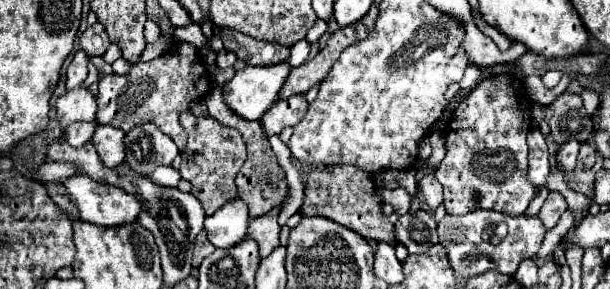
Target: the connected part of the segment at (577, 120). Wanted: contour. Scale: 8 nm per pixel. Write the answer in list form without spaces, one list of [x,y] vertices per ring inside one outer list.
[[[562,93],[550,107],[534,105],[532,117],[536,123],[546,119],[552,129],[552,137],[556,143],[566,143],[570,139],[588,141],[594,135],[594,121],[586,115],[582,97],[574,93]]]

